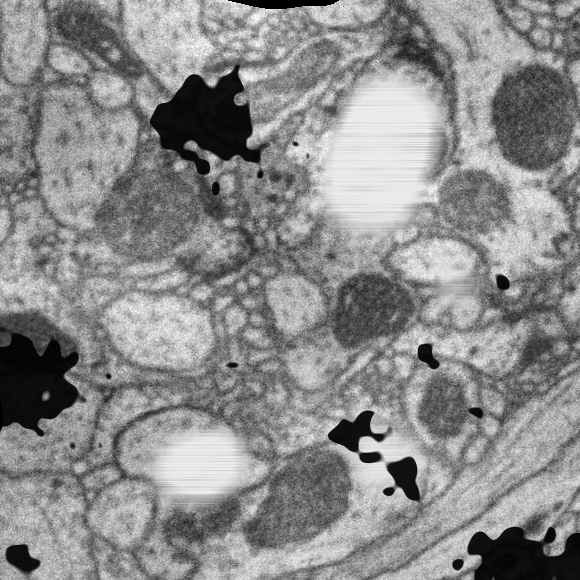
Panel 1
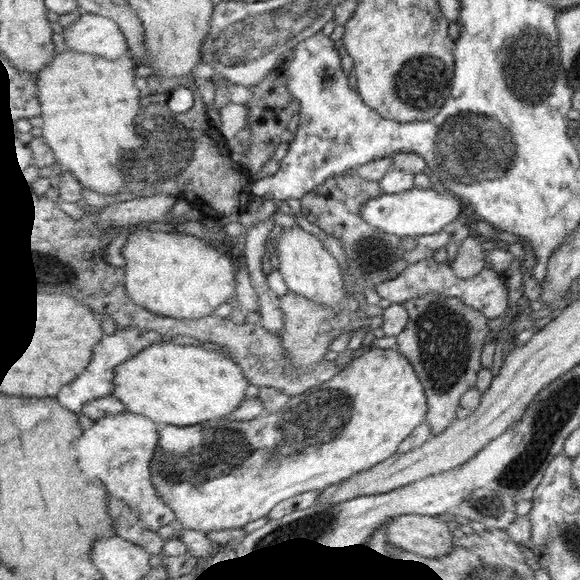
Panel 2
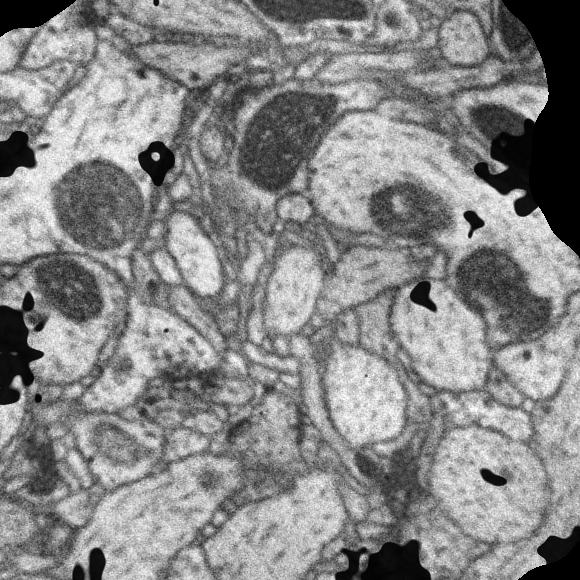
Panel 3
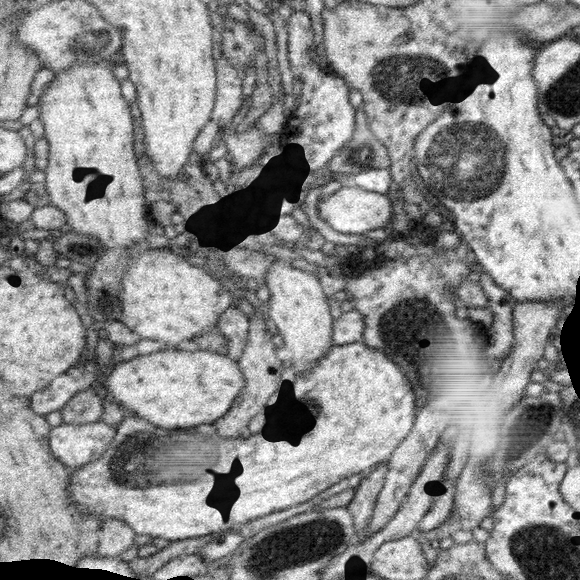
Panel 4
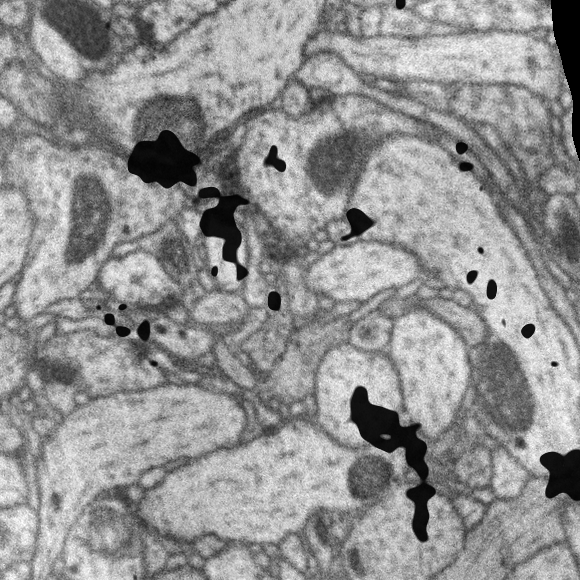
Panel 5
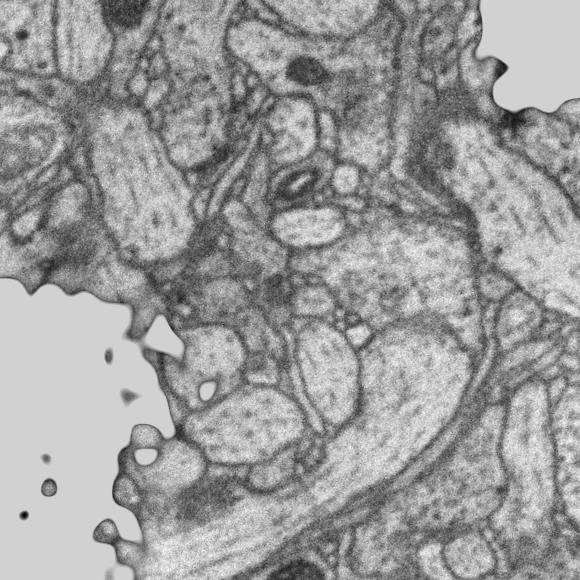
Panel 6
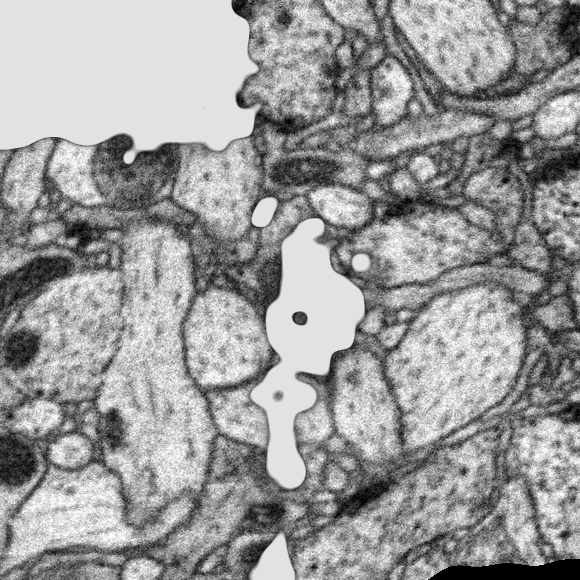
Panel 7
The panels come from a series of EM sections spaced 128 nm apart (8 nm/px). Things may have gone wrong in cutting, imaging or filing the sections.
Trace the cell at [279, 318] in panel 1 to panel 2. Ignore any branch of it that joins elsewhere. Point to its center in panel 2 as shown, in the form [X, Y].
[308, 267]

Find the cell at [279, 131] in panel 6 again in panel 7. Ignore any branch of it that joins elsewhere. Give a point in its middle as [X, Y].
[393, 86]

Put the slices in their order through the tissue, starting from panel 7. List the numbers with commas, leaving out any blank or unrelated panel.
7, 6, 5, 4, 3, 2, 1

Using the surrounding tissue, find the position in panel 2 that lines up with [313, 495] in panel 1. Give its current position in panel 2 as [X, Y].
[308, 430]

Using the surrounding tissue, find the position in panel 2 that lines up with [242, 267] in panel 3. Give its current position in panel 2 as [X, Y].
[360, 253]

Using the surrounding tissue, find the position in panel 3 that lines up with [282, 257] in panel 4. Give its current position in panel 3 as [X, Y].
[275, 312]

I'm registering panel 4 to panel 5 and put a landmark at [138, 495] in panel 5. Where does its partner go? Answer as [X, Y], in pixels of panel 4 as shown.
[110, 80]

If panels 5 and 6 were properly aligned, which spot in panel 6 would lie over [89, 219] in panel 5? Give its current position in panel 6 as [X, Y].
[345, 81]

